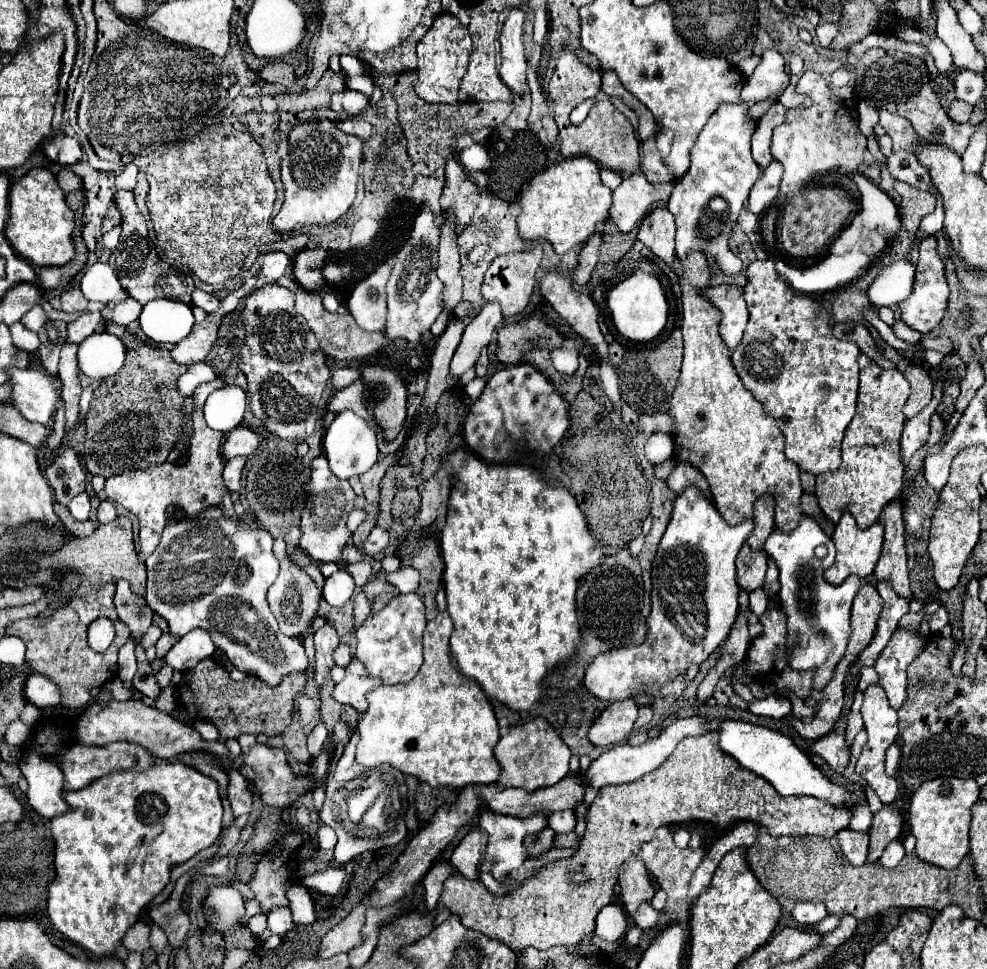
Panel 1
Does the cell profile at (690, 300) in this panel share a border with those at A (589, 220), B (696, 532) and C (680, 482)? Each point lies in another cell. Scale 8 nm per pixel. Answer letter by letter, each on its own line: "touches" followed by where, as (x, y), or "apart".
A: apart
B: touches (724, 518)
C: touches (700, 473)

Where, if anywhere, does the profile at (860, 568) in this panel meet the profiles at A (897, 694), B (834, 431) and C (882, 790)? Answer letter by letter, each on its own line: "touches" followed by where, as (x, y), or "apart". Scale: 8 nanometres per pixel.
A: apart
B: apart
C: apart

